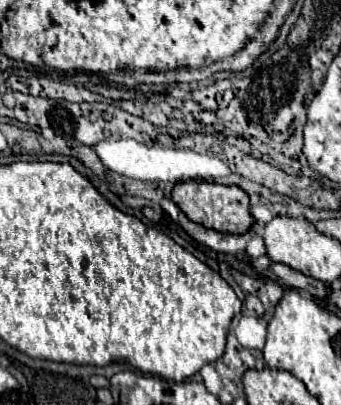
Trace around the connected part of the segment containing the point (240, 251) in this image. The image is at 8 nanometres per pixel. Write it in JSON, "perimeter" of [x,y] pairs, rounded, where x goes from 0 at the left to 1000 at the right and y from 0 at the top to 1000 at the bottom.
{"perimeter":[[[528,526],[522,551],[540,560],[540,570],[575,590],[587,605],[604,605],[628,620],[651,620],[651,625],[674,625],[674,630],[716,630],[721,625],[721,600],[733,590],[745,590],[757,580],[757,546],[745,546],[745,556],[716,575],[716,580],[680,580],[680,575],[645,575],[628,565],[604,565],[598,556],[581,556],[569,546],[557,546],[540,526]]]}

